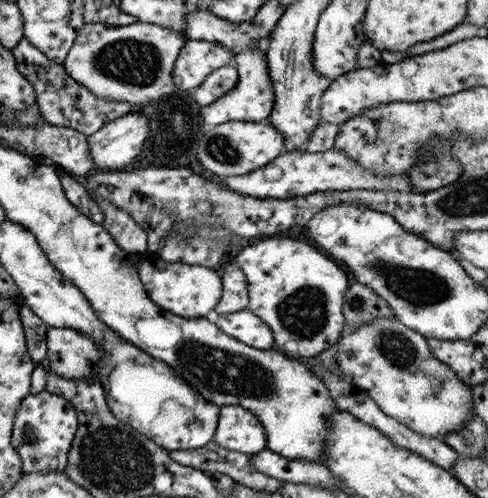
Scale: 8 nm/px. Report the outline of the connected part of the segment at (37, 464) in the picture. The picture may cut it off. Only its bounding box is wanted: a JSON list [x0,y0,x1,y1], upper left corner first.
[11,391,77,473]

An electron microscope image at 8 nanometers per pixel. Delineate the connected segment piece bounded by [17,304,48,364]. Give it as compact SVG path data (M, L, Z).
M22 304L17 310L21 325L23 325L23 333L25 333L25 345L30 360L38 364L44 360L47 355L45 345L46 331L48 326L35 316L29 308Z

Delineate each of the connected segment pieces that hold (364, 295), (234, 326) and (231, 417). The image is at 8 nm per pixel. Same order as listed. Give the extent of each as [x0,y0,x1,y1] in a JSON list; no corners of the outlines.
[[341,282,393,336],[215,310,274,350],[212,405,265,454]]

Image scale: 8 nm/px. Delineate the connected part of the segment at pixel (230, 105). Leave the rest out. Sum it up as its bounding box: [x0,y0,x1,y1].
[199,38,275,127]

